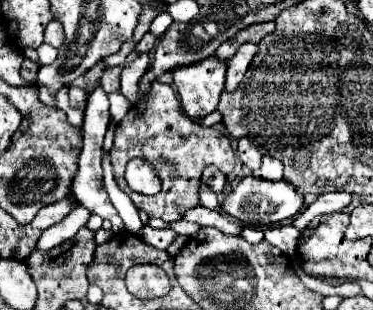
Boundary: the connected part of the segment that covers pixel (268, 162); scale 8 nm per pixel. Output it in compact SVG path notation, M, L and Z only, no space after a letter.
M266 155L262 159L262 167L260 167L260 177L268 179L268 181L280 181L282 179L282 161L276 157Z

